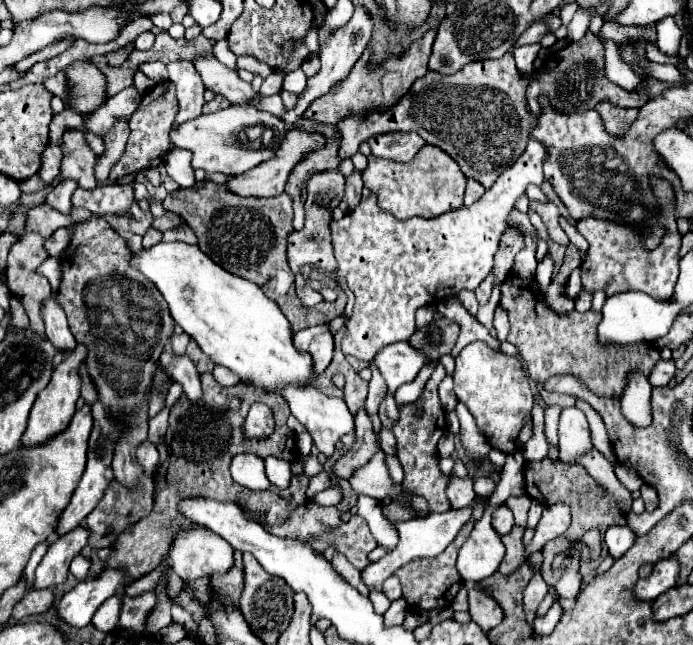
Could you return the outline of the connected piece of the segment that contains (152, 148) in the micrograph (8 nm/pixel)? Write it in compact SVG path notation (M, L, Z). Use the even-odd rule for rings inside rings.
M158 84L154 86L140 102L140 108L132 114L130 120L130 138L124 150L124 156L112 166L110 170L110 180L118 180L122 176L128 176L132 172L138 172L142 168L152 166L152 160L162 162L166 152L168 152L168 128L174 122L174 116L178 114L178 100L174 94L174 86L168 84Z

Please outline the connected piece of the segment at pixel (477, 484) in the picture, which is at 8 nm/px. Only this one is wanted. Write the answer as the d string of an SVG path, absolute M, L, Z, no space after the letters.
M480 477L474 481L473 488L477 496L488 497L495 490L496 484L488 477Z

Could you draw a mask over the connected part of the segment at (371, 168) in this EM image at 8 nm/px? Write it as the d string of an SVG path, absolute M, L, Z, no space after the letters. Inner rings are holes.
M430 144L424 146L416 154L416 158L408 164L370 156L368 168L362 174L362 178L364 178L364 186L370 192L378 194L378 206L400 220L412 216L434 218L444 212L456 210L462 206L464 188L466 188L466 176L462 174L460 166L446 152L440 152L440 148Z

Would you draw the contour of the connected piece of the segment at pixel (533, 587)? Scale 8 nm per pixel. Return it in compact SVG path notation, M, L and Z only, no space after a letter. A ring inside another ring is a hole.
M534 574L534 578L524 588L524 610L526 610L528 624L534 622L538 606L546 594L548 594L548 584L544 582L542 574Z

